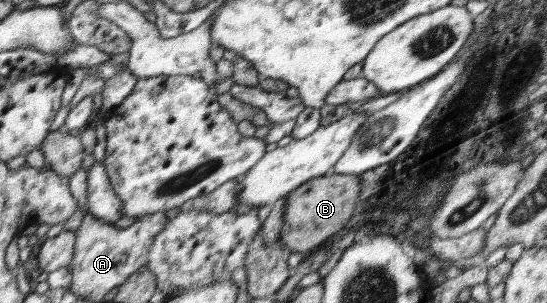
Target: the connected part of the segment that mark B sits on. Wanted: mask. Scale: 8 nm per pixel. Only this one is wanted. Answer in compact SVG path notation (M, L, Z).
M326 173L292 190L286 197L284 225L279 246L292 252L310 251L336 235L354 215L360 195L359 174Z

